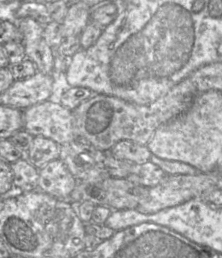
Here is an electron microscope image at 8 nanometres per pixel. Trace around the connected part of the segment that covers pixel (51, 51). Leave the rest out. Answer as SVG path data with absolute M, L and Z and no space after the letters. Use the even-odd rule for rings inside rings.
M25 17L18 19L18 28L26 57L35 63L39 72L50 74L54 70L55 48L47 44L44 26L31 17Z

